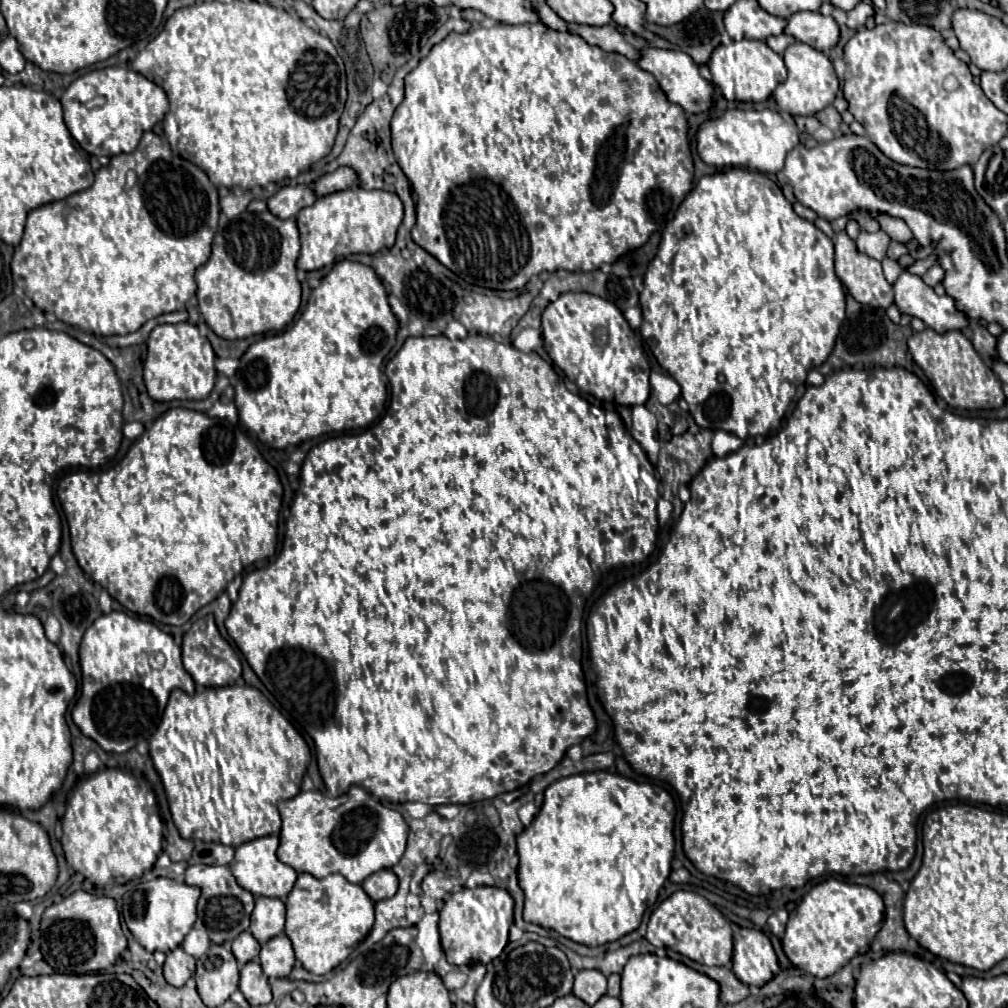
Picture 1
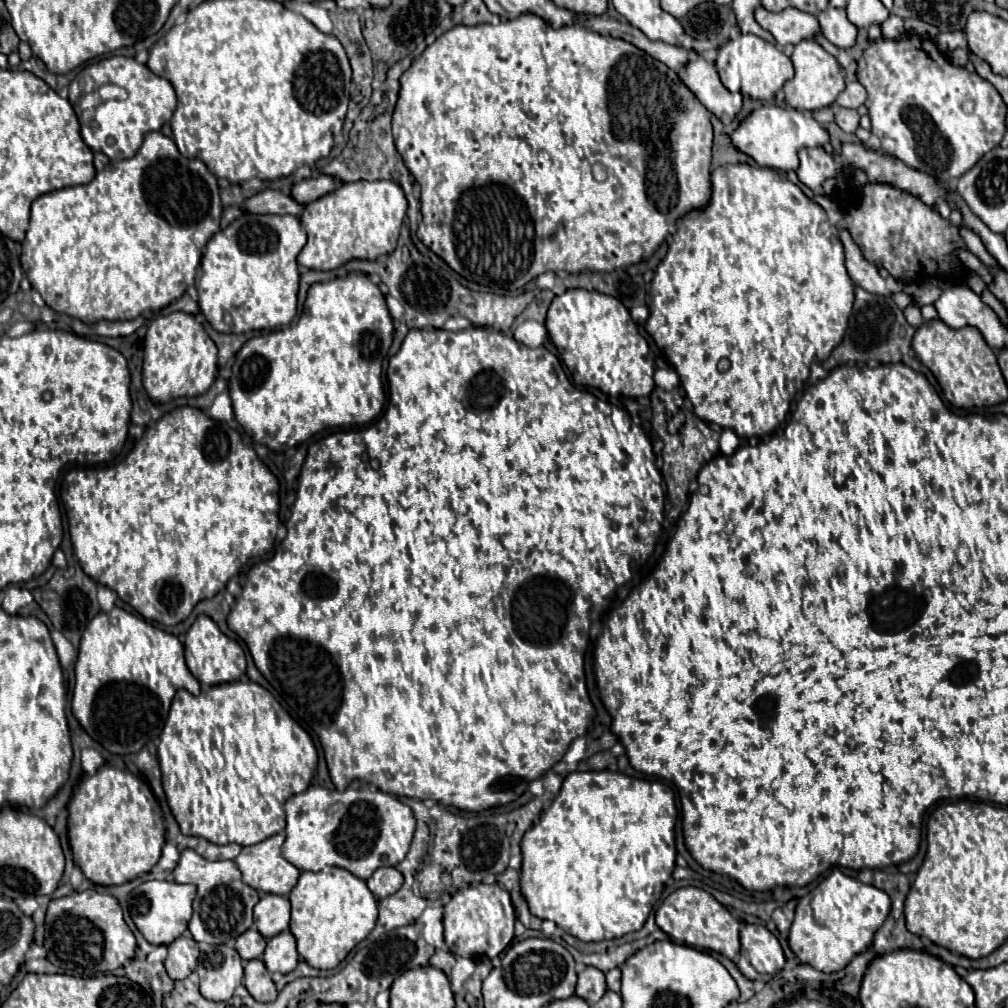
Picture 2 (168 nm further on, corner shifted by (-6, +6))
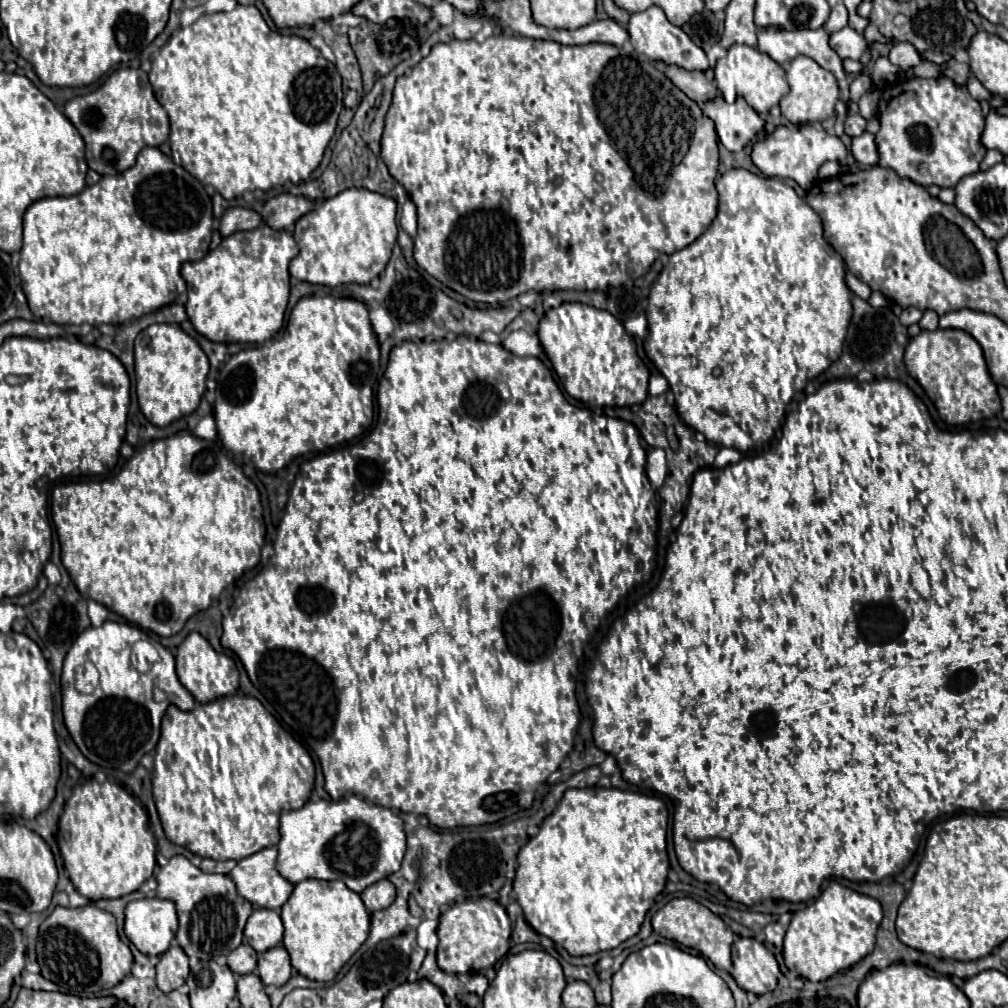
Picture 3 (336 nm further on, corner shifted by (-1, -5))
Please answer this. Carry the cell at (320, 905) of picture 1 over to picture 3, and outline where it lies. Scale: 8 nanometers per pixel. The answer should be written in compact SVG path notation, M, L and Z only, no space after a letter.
M306 879L294 885L290 899L282 905L284 947L290 953L292 967L314 981L332 981L344 963L366 941L370 929L370 913L358 893L340 881Z

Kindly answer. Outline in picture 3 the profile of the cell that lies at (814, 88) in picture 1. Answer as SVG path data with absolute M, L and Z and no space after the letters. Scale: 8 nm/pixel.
M800 55L790 63L790 69L786 71L786 79L790 85L790 93L782 97L780 109L790 123L794 125L814 123L814 121L824 121L834 115L834 107L838 103L838 83L836 83L836 77L828 69L822 69L814 59Z

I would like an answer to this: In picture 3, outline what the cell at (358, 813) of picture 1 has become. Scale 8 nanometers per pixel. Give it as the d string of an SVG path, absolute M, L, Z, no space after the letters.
M356 795L336 803L320 799L308 801L296 811L282 811L276 869L292 885L304 879L340 879L354 893L362 893L378 879L396 873L404 851L404 823L390 809L366 803Z

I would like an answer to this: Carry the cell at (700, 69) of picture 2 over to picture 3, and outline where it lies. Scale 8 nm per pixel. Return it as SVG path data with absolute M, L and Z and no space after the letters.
M722 97L706 103L702 111L716 123L716 133L728 151L742 151L758 133L764 131L766 119L762 119L744 99L728 105Z

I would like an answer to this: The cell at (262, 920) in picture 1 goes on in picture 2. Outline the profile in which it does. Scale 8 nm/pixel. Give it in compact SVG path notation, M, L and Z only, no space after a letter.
M263 894L255 906L255 924L261 936L273 938L275 934L289 928L291 902L285 896Z

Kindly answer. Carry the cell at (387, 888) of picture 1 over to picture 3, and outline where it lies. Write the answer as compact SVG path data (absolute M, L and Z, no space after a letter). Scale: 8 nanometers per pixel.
M382 879L382 881L366 887L366 889L360 893L360 897L362 897L366 909L368 909L370 913L374 913L374 911L386 909L386 907L394 901L396 889L394 889L394 885L392 885L388 879Z

